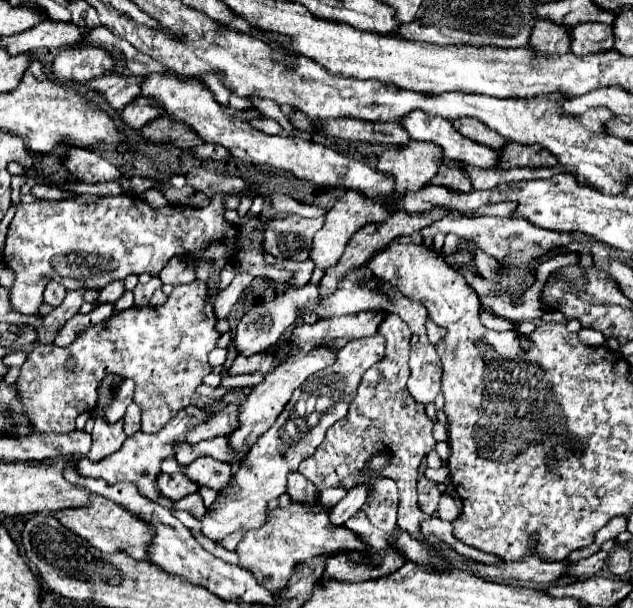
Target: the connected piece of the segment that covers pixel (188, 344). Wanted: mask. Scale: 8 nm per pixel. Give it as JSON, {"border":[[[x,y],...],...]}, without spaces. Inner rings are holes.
{"border":[[[195,280],[191,284],[181,284],[173,288],[169,300],[159,308],[131,308],[113,314],[101,324],[89,326],[77,334],[73,344],[61,349],[50,349],[50,344],[39,345],[28,353],[25,364],[21,366],[21,374],[17,378],[17,388],[21,392],[21,400],[25,404],[25,416],[37,426],[37,432],[71,432],[75,430],[75,418],[81,412],[91,412],[97,400],[97,386],[105,374],[119,374],[121,378],[131,378],[135,382],[135,402],[143,408],[141,430],[159,432],[165,424],[185,406],[201,406],[209,410],[209,398],[201,398],[195,394],[195,388],[201,384],[203,376],[211,372],[207,362],[207,354],[213,350],[219,334],[215,332],[215,314],[213,304],[205,300],[205,284]],[[77,358],[77,370],[73,374],[63,374],[63,362]]]}

